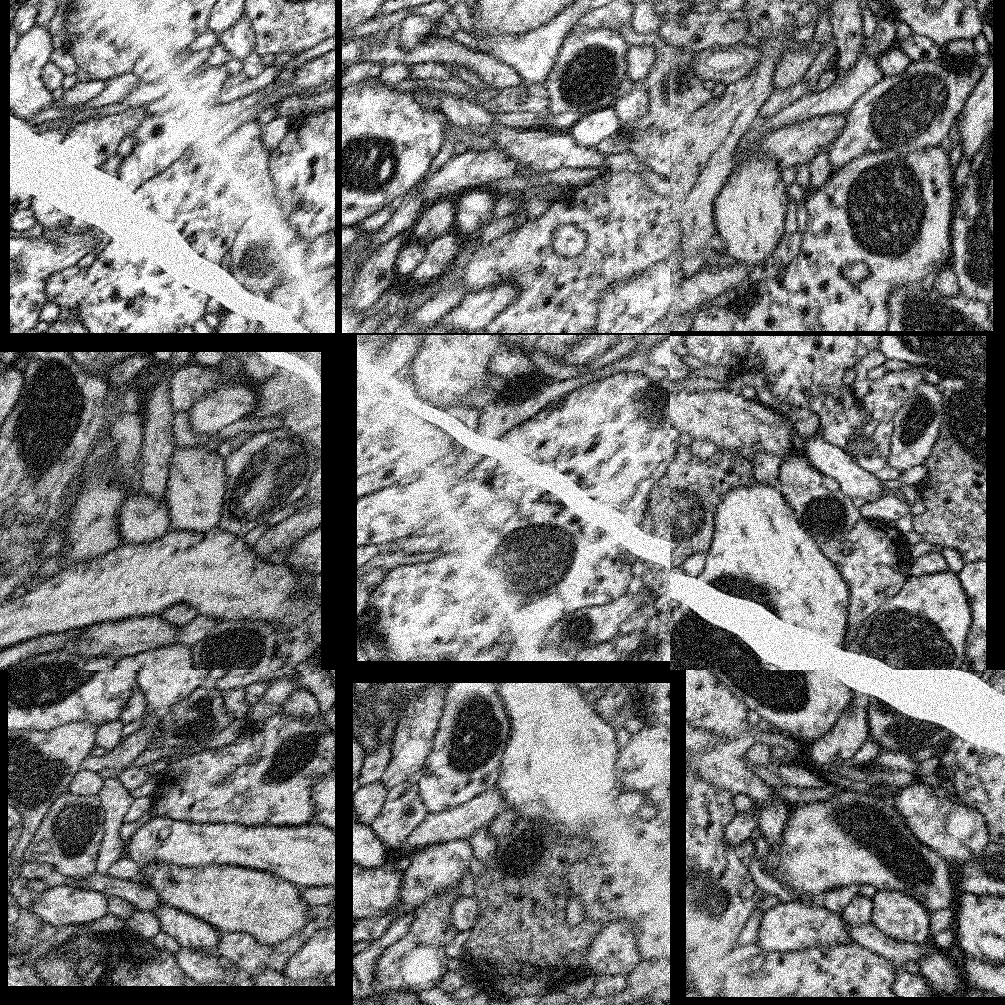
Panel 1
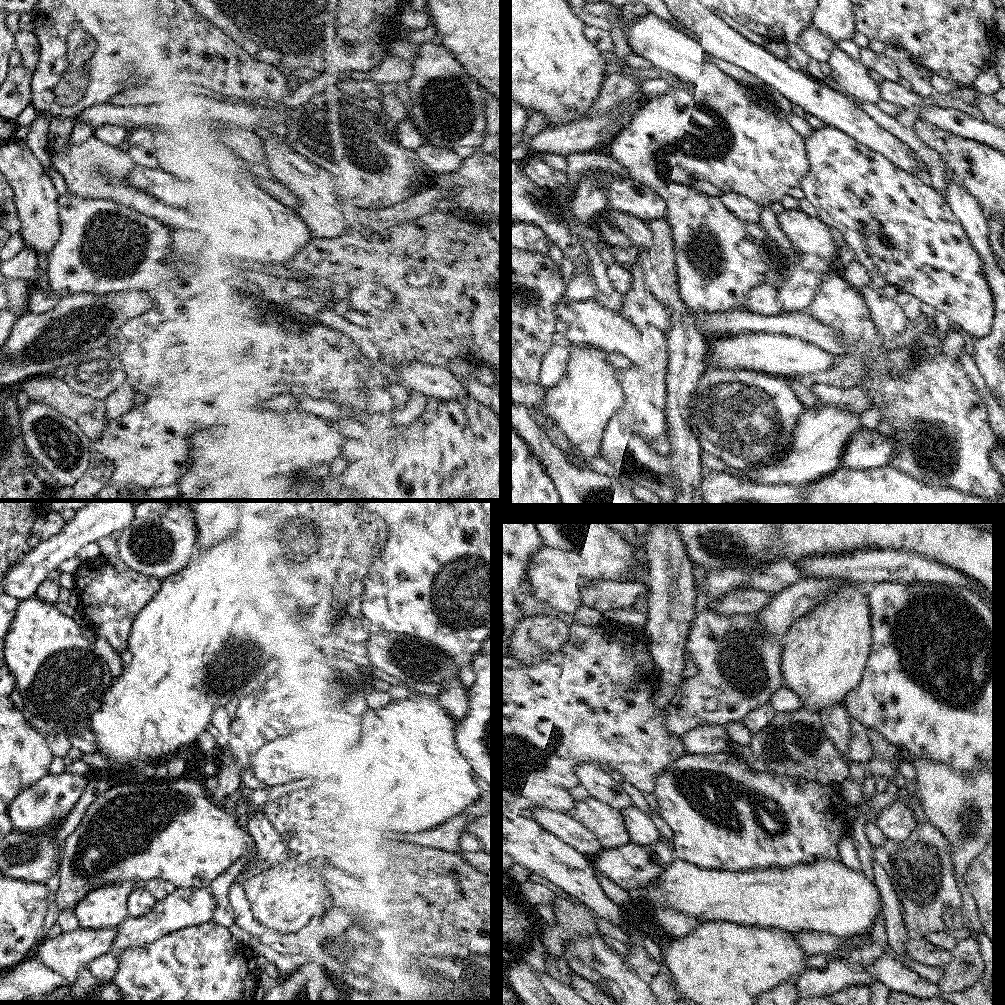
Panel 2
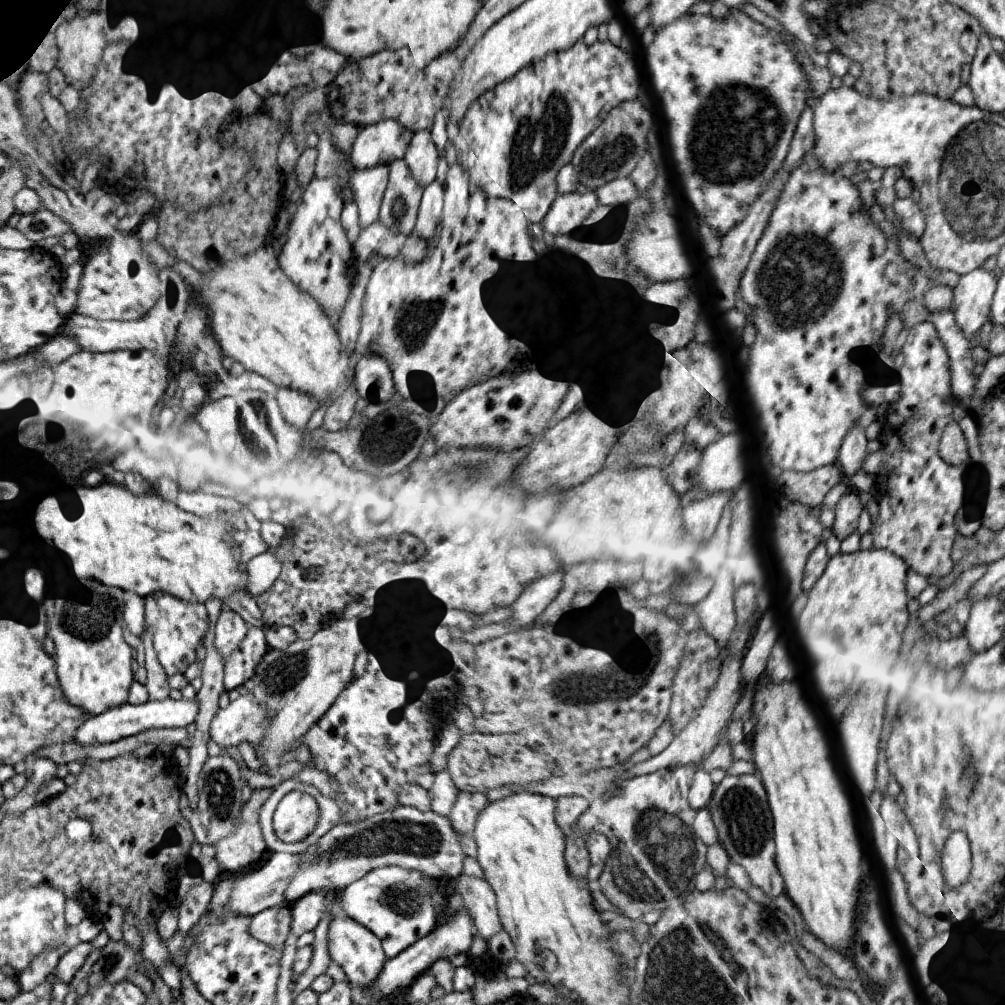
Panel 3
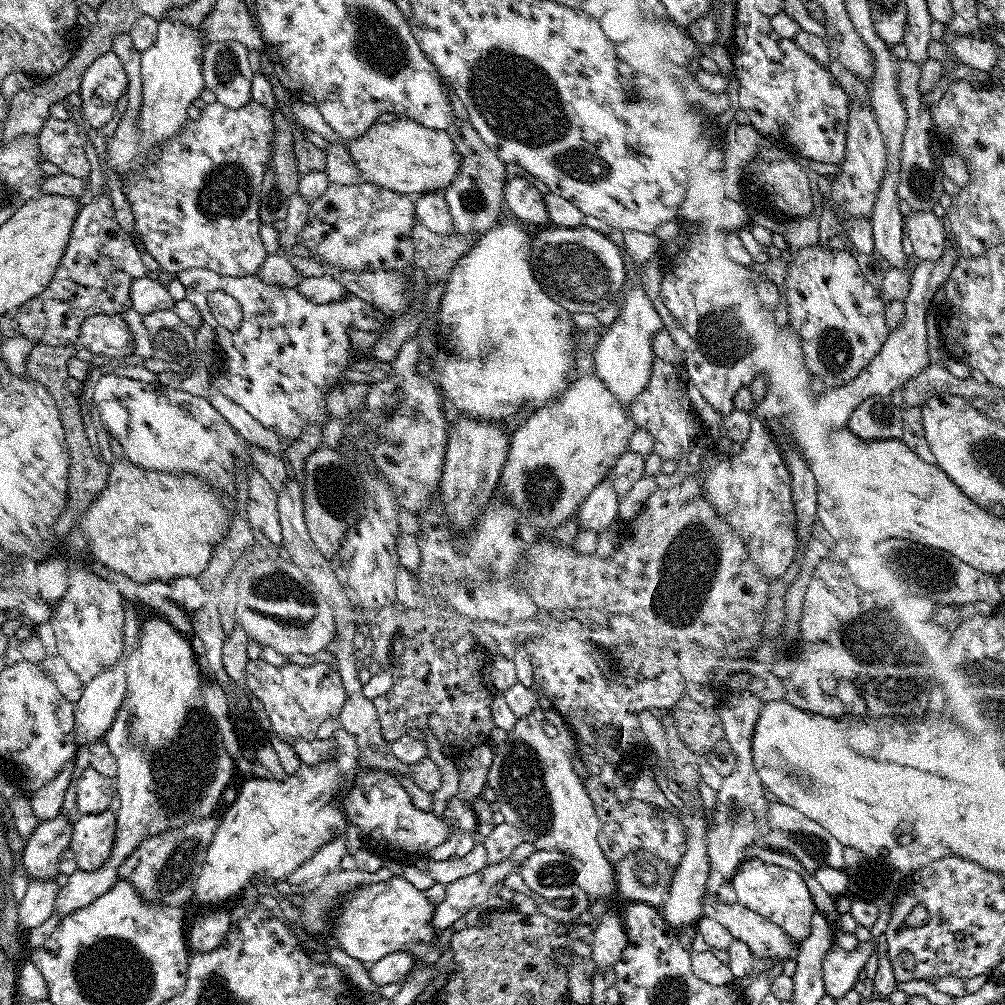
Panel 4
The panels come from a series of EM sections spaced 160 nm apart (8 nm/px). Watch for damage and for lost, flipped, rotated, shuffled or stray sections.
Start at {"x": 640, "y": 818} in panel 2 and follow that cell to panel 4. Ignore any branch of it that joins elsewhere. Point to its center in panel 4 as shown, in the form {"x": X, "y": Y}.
{"x": 148, "y": 295}

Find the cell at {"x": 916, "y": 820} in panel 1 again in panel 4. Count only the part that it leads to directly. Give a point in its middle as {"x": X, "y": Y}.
{"x": 209, "y": 928}

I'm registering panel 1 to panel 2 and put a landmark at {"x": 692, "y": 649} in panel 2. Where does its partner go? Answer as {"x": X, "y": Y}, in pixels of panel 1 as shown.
{"x": 276, "y": 644}

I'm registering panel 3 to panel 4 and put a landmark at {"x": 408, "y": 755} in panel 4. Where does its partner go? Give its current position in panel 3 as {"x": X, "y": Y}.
{"x": 228, "y": 590}

